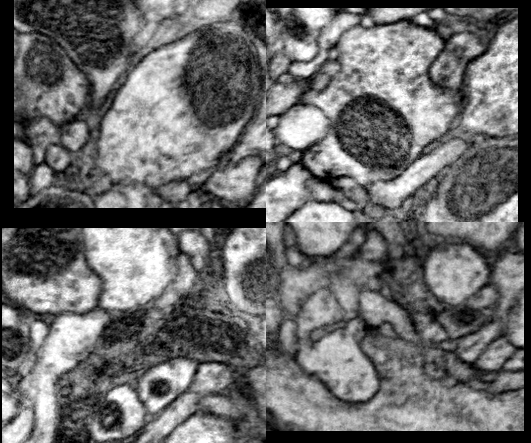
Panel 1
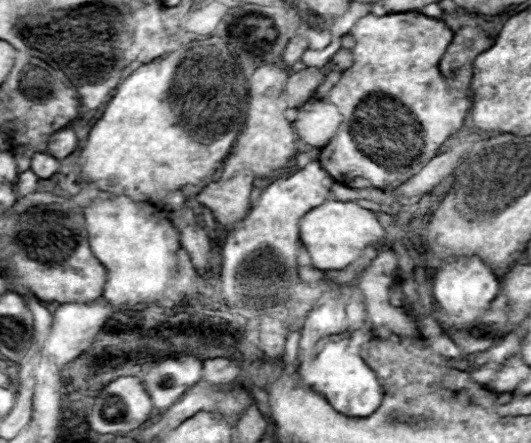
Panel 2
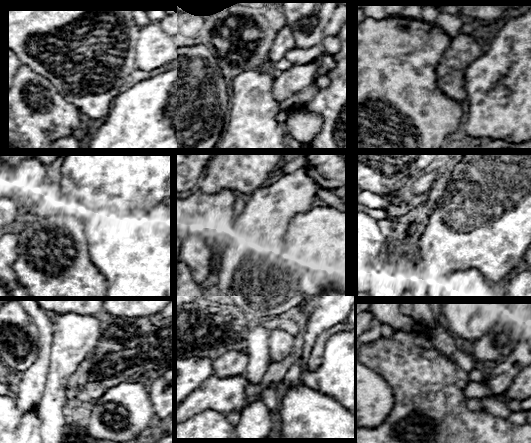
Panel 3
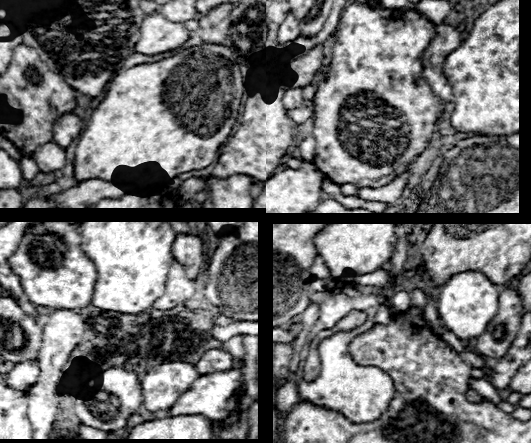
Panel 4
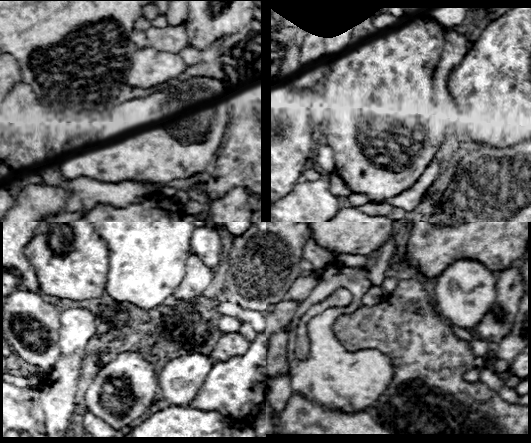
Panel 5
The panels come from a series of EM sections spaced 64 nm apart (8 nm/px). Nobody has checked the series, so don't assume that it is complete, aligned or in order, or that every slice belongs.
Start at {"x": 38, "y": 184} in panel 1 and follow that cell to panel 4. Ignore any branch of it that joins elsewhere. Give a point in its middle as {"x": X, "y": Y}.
{"x": 29, "y": 168}

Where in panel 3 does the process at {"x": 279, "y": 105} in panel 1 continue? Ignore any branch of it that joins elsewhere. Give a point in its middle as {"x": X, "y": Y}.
{"x": 290, "y": 82}

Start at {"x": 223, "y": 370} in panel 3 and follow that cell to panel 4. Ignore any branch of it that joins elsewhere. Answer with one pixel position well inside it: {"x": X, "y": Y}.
{"x": 217, "y": 359}

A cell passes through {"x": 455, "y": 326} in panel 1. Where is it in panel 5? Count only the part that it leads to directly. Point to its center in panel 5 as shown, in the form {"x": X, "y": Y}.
{"x": 512, "y": 289}

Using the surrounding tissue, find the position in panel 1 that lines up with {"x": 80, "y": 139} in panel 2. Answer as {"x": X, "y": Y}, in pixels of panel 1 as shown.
{"x": 92, "y": 129}

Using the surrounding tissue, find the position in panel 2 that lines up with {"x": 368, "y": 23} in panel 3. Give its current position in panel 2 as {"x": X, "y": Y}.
{"x": 371, "y": 19}

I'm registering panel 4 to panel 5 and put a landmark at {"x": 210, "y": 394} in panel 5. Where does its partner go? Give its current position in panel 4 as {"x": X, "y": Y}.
{"x": 196, "y": 404}

